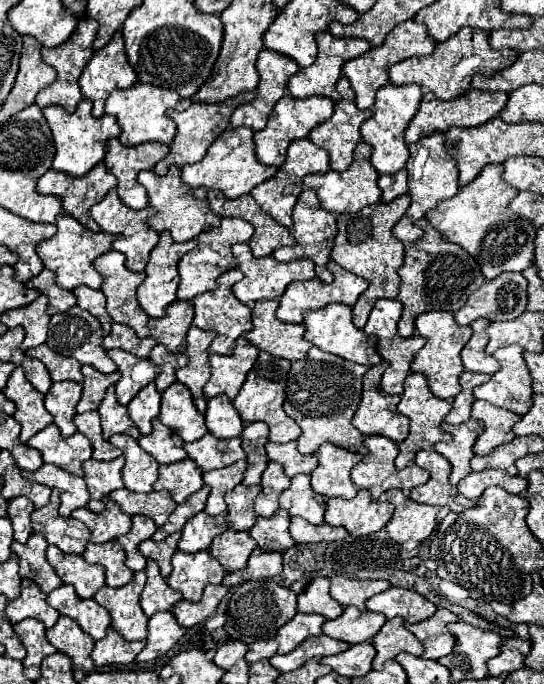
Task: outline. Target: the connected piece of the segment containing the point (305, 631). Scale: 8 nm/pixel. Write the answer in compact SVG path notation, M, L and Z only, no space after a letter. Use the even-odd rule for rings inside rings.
M296 613L292 621L288 621L278 633L276 633L276 641L278 641L278 653L288 653L294 647L298 647L306 637L310 635L320 635L322 633L322 625L324 625L324 617L312 613Z

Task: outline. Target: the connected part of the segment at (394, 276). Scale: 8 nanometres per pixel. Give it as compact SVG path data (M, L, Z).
M400 195L390 203L380 201L376 205L368 205L364 209L360 209L358 213L352 213L352 215L344 213L338 217L338 235L334 241L332 259L340 267L368 279L368 283L370 283L368 289L360 295L358 303L352 307L354 325L358 329L364 329L366 319L378 299L396 299L396 295L398 295L398 285L400 285L398 267L404 259L404 245L392 235L392 227L404 215L408 205L410 205L410 197Z

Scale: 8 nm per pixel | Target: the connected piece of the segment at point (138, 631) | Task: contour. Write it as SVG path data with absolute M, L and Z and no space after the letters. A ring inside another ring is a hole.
M138 571L134 573L132 581L126 583L120 589L112 589L108 585L104 585L94 599L110 611L112 615L112 627L128 641L140 641L146 639L146 625L148 625L148 617L144 615L142 607L140 607L140 593L142 587L146 583L146 573Z

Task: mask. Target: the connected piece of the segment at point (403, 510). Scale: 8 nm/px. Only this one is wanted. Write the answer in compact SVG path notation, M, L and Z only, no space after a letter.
M400 489L386 491L386 497L396 507L392 519L386 525L388 535L396 543L404 543L408 539L424 541L434 531L434 527L436 527L436 513L438 513L436 507L414 503Z

